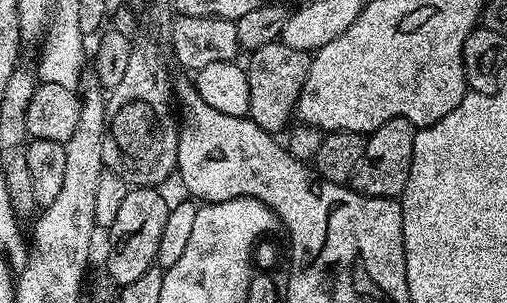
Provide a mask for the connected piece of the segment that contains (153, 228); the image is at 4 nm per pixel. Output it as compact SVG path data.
M130 186L126 190L119 217L115 217L115 221L107 228L109 256L105 259L105 267L117 285L143 277L143 273L147 273L147 269L158 262L159 241L163 237L168 216L169 208L160 197L157 187Z

